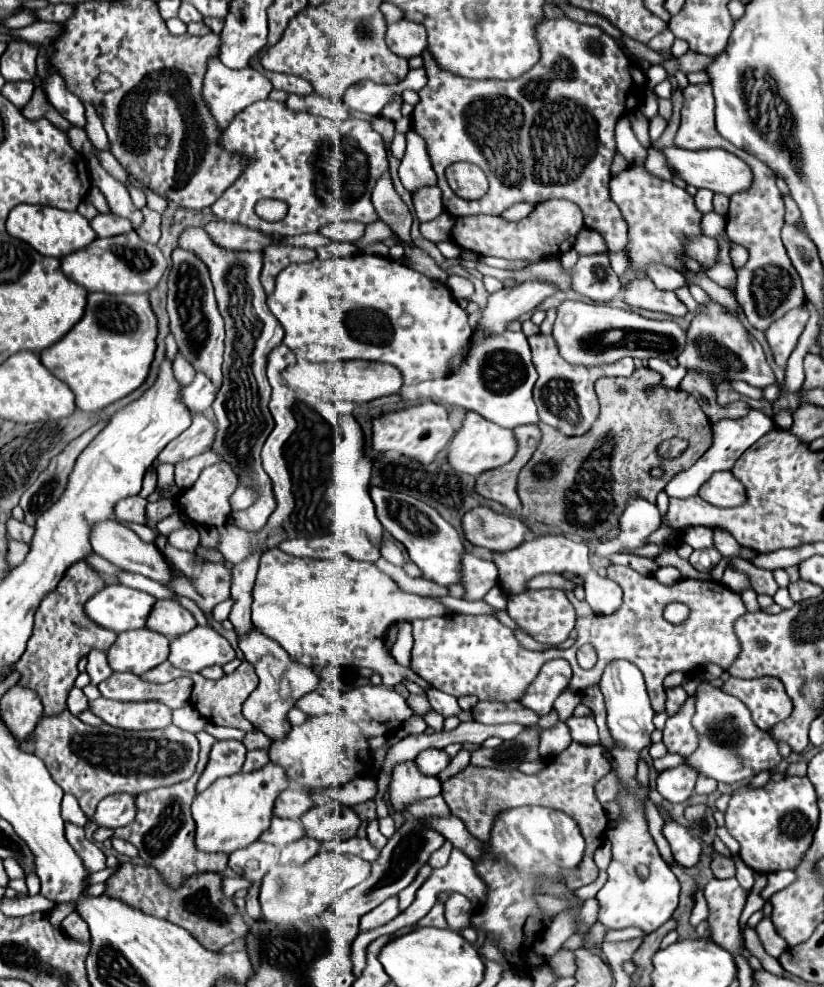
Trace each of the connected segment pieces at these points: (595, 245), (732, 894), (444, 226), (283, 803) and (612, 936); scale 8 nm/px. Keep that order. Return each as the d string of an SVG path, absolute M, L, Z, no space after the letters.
M584 227L577 234L573 246L580 255L606 253L608 251L602 236L587 227Z
M713 878L705 886L705 900L709 906L707 924L711 930L710 938L731 954L737 954L741 950L739 916L745 906L747 894L749 892L741 890L735 878Z
M443 212L443 216L421 224L421 234L431 242L449 240L449 232L451 232L453 222L455 222L455 218L451 218L451 214L447 214L447 212Z
M287 788L275 800L275 816L299 820L311 806L313 806L313 802L307 792L299 790L299 788Z
M623 928L623 930L611 930L607 934L607 940L631 940L631 938L637 938L637 936L643 936L643 930L639 930L639 928Z

